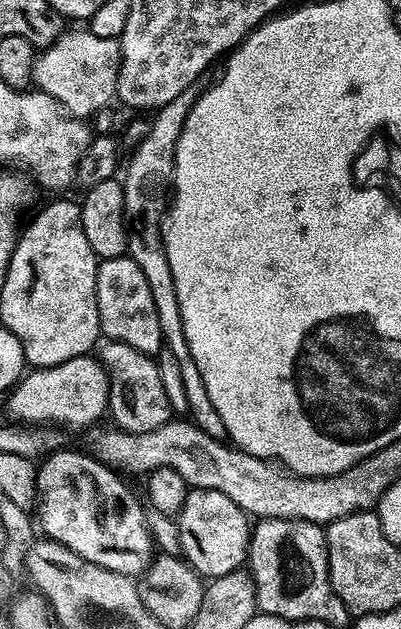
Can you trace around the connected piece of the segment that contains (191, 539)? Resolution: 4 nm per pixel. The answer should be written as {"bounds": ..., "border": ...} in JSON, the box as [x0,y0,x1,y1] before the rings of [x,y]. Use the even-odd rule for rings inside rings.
{"bounds":[177,488,252,578],"border":[[[191,488],[185,498],[185,506],[181,506],[179,511],[177,523],[182,559],[186,560],[200,577],[214,578],[229,574],[248,563],[252,521],[247,513],[241,510],[241,506],[237,506],[233,498],[225,498],[221,490]]]}

